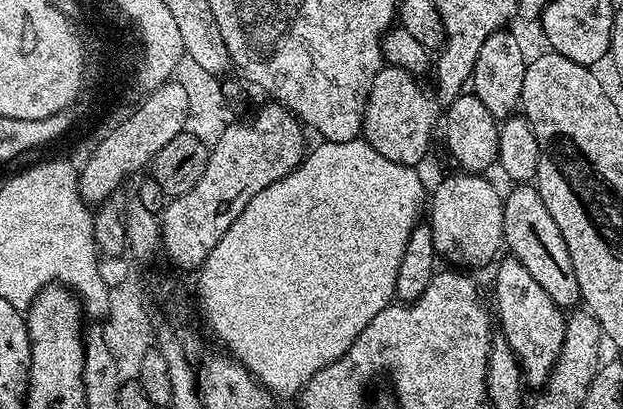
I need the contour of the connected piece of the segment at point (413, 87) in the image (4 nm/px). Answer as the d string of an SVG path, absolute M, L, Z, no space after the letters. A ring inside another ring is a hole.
M388 65L382 66L381 72L375 77L375 81L371 85L371 93L367 97L365 102L365 116L361 122L361 135L363 136L366 143L371 145L371 149L375 149L375 153L379 153L383 157L387 157L387 161L395 161L399 165L407 165L408 167L417 167L421 165L421 162L425 159L425 154L429 151L429 134L433 131L433 126L439 123L439 117L437 121L437 99L429 91L424 91L420 87L418 80L414 76L409 75L403 69L398 67L390 67Z

